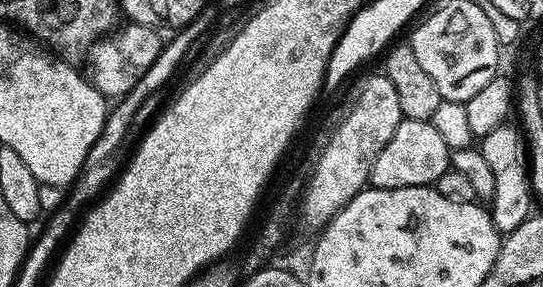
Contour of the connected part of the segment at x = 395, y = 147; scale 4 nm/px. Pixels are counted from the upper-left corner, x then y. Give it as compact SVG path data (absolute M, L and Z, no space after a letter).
M405 118L395 128L395 136L383 144L383 152L375 156L375 164L369 173L368 185L379 190L391 188L415 188L433 186L443 172L450 169L451 149L446 140L434 128L432 121L411 120Z

